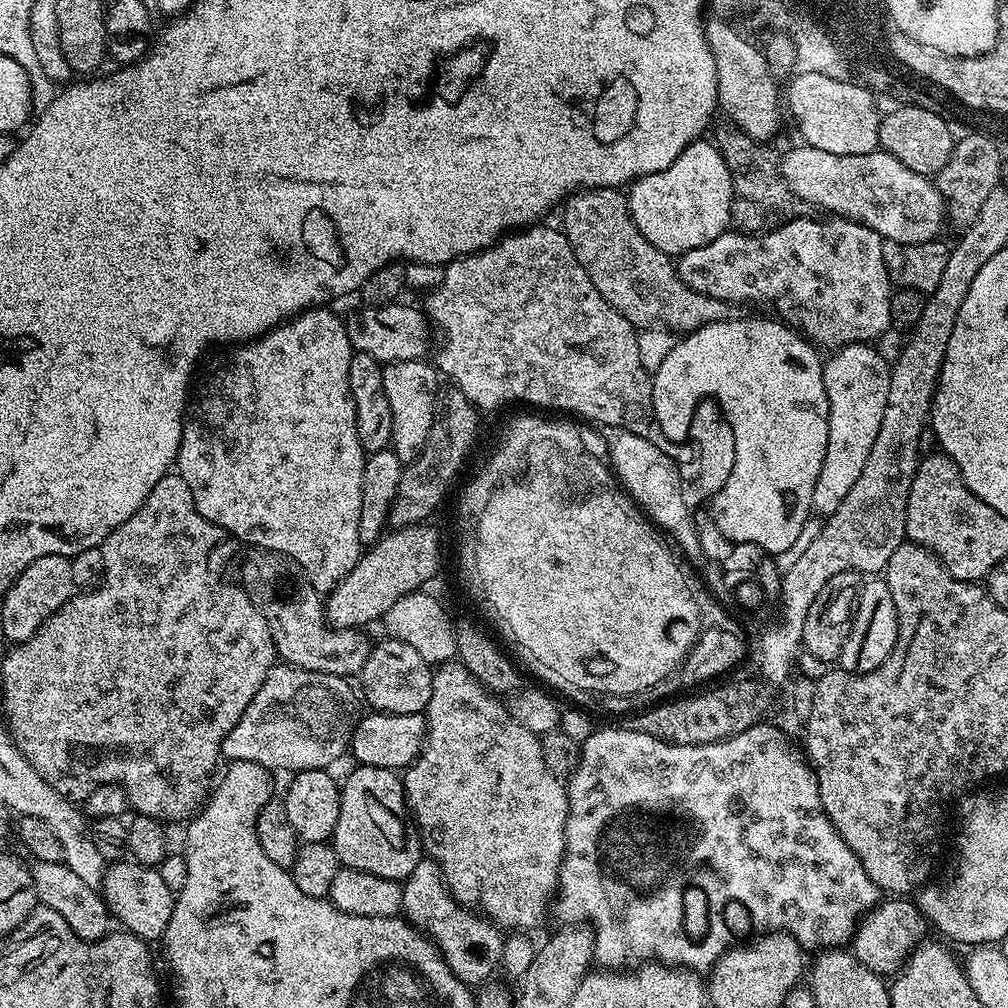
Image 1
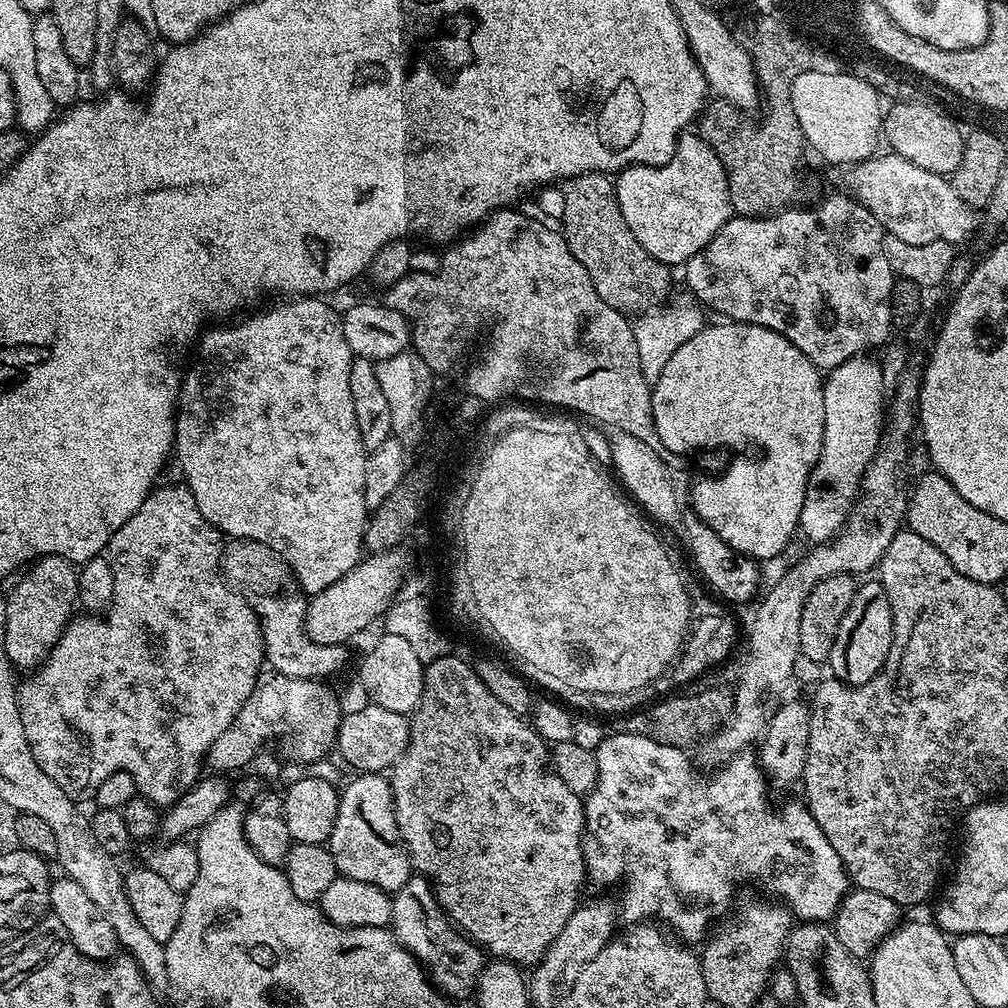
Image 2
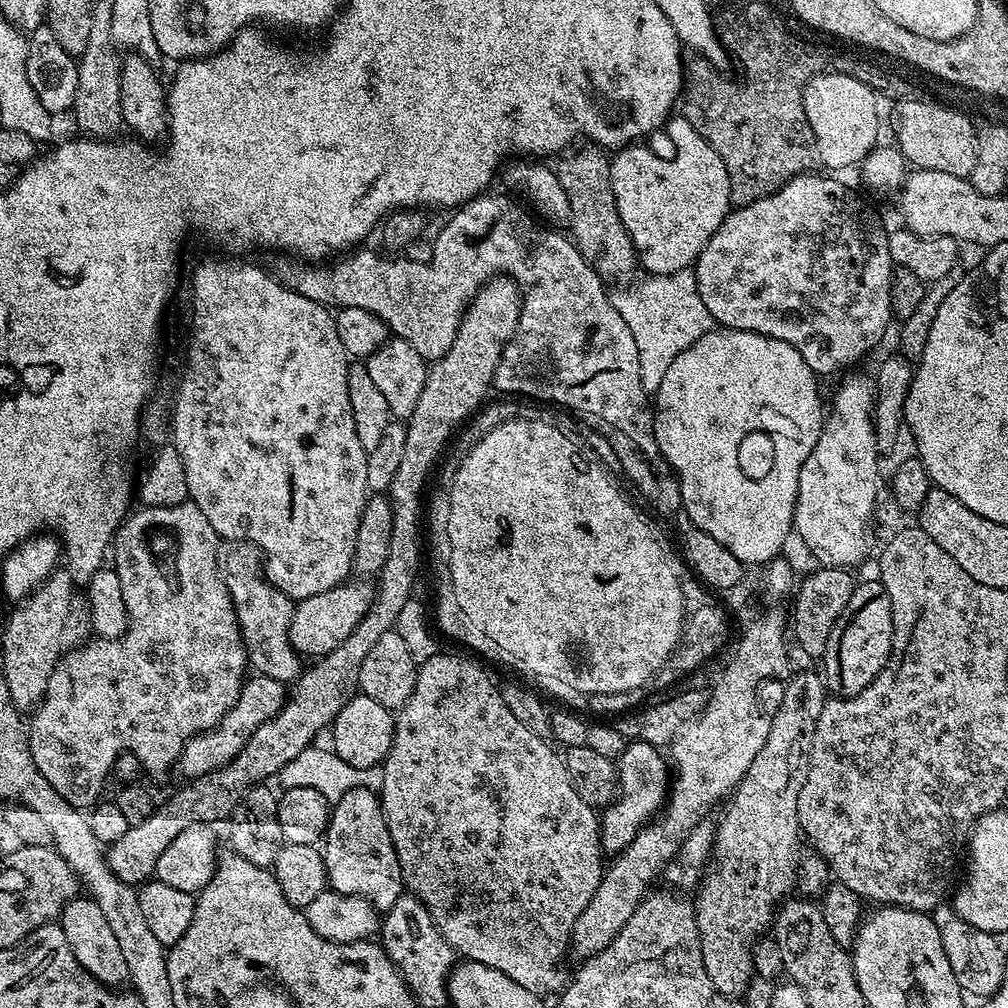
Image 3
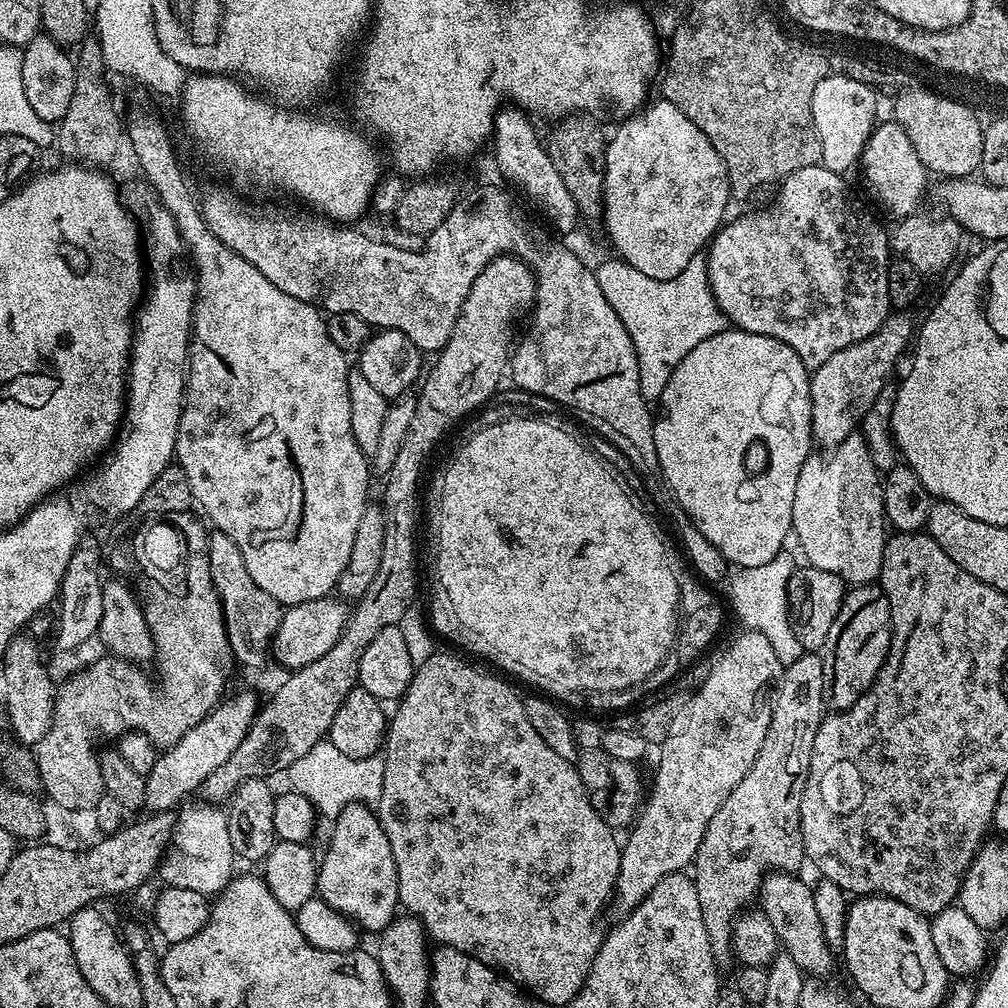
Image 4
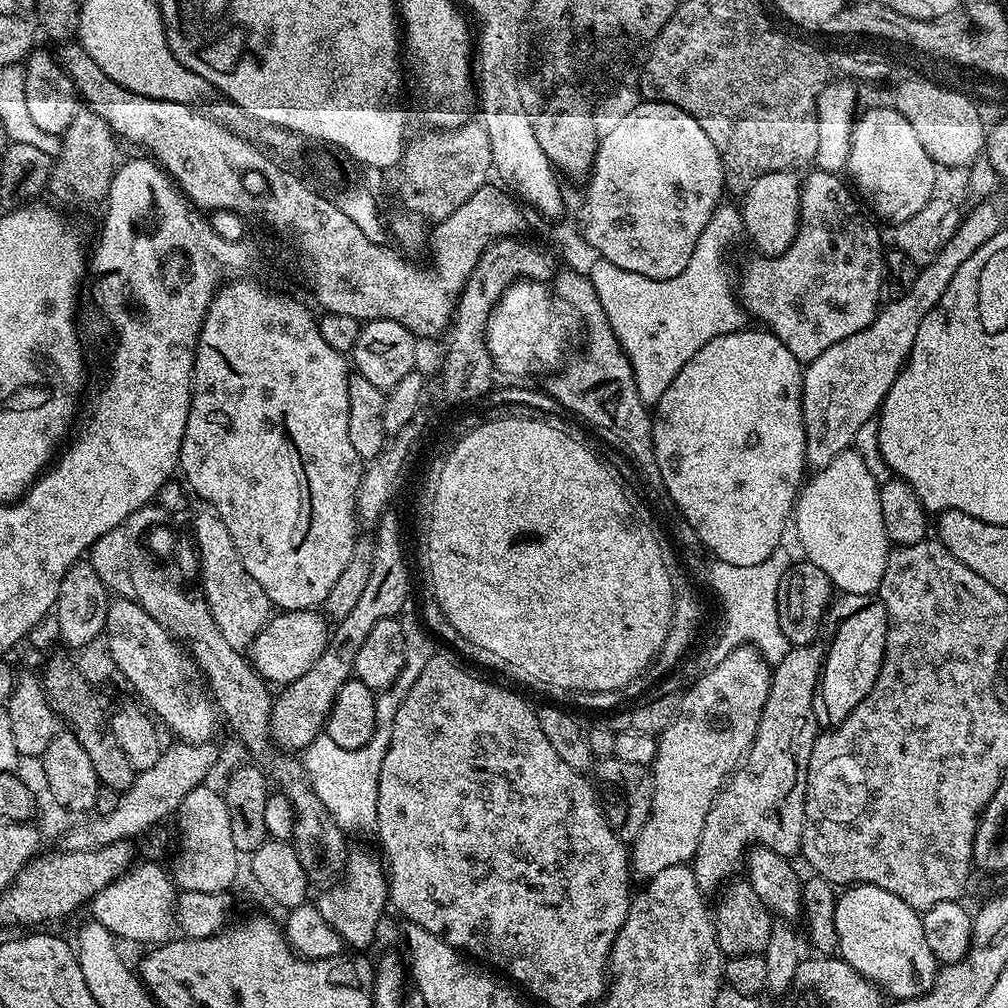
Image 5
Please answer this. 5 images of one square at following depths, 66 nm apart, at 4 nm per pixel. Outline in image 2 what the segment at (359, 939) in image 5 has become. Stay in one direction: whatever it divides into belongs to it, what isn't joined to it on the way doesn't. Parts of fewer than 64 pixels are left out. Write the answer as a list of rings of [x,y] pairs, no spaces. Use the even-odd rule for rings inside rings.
[[[365,772],[353,777],[353,780],[340,792],[338,818],[334,822],[334,830],[330,834],[326,847],[334,858],[334,866],[339,875],[354,878],[354,882],[370,882],[370,886],[378,886],[389,894],[396,893],[414,875],[414,869],[407,850],[399,841],[400,831],[396,825],[392,785],[389,777],[384,774]]]

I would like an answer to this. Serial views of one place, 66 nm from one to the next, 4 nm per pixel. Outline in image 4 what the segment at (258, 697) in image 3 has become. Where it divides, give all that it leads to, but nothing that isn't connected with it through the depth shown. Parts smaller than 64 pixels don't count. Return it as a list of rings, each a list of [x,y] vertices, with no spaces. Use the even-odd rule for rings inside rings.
[[[240,692],[237,696],[231,696],[221,700],[215,710],[178,743],[157,755],[153,769],[146,773],[144,782],[143,807],[148,808],[149,813],[175,809],[175,804],[200,789],[202,782],[206,782],[206,778],[210,778],[210,774],[214,774],[222,762],[230,762],[230,754],[238,750],[258,715],[254,693]]]

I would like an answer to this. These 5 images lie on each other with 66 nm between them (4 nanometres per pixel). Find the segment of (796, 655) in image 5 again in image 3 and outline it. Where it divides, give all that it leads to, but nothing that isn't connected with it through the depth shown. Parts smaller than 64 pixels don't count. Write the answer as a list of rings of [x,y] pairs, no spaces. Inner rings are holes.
[[[816,670],[797,672],[792,678],[784,697],[781,700],[779,697],[776,704],[776,713],[772,719],[770,734],[766,738],[766,746],[758,750],[758,758],[754,758],[750,770],[740,779],[731,797],[732,805],[724,812],[724,821],[715,825],[710,863],[703,873],[704,885],[701,886],[696,900],[694,899],[702,962],[706,962],[706,974],[713,989],[722,996],[743,997],[754,975],[754,945],[767,933],[764,932],[767,928],[769,931],[773,927],[778,911],[777,905],[781,903],[788,884],[795,885],[798,880],[798,869],[802,859],[798,794],[806,782],[810,750],[814,742],[814,726],[818,726],[818,714],[822,714],[826,684],[821,673]]]

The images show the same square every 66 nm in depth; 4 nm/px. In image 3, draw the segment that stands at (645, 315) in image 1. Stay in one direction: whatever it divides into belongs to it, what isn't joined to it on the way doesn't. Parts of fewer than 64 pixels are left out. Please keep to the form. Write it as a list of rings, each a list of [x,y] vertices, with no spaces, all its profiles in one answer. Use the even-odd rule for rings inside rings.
[[[576,146],[564,158],[560,165],[555,165],[554,171],[562,190],[566,190],[567,200],[570,201],[571,239],[582,254],[582,258],[586,258],[586,262],[600,275],[601,280],[631,281],[632,271],[637,271],[638,268],[638,257],[626,226],[622,226],[622,218],[614,202],[610,178],[612,161],[609,153],[599,146]]]

